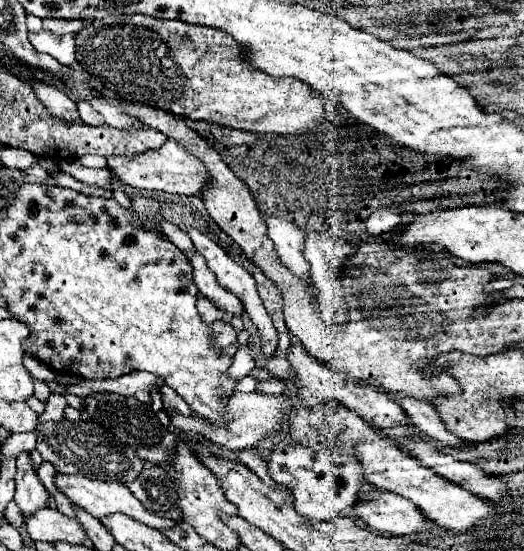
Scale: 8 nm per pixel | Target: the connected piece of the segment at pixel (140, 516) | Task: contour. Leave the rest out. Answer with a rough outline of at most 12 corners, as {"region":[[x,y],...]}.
{"region":[[56,472],[56,488],[94,518],[126,514],[150,528],[148,512],[122,484]]}

